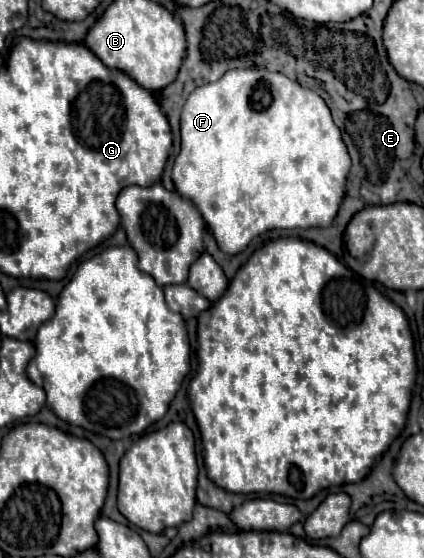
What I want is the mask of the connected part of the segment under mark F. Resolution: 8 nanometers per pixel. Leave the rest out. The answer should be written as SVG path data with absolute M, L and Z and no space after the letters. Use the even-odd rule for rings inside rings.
M252 67L252 69L230 69L230 73L224 73L218 81L200 85L190 93L190 97L186 99L184 109L182 109L180 133L182 133L182 147L180 147L180 153L178 153L178 157L174 161L174 169L172 169L174 187L182 197L190 199L198 207L198 211L202 213L202 217L204 217L208 229L212 231L218 247L224 253L236 255L236 253L244 251L248 247L248 243L254 237L262 235L264 231L328 227L334 221L334 217L340 209L340 203L344 199L346 175L350 171L350 155L348 155L348 149L346 149L346 143L342 139L338 125L332 121L328 105L324 103L324 99L316 91L302 87L300 83L288 79L282 73L272 73L272 71L256 69L256 67Z

